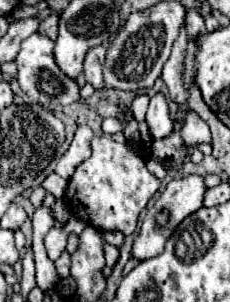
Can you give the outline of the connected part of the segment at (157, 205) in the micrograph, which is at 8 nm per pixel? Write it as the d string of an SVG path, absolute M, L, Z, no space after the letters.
M188 174L184 178L176 178L172 182L168 182L166 190L162 192L162 196L154 202L154 206L146 212L146 218L142 222L138 240L134 240L134 248L132 254L138 260L146 260L146 258L154 258L158 254L164 252L164 244L166 240L172 236L174 228L190 214L194 214L196 210L200 210L204 206L204 194L206 194L206 184L204 184L204 176L200 174Z

